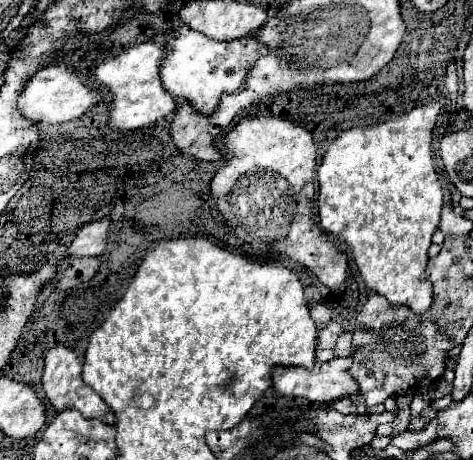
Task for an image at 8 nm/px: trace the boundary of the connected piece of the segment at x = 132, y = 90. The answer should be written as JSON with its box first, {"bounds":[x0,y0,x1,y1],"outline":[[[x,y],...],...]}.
{"bounds":[88,43,176,129],"outline":[[[142,43],[128,51],[122,51],[114,59],[106,59],[88,71],[90,79],[102,93],[114,95],[110,105],[112,129],[140,129],[176,111],[176,99],[164,91],[160,83],[160,61],[166,47],[162,43]]]}

